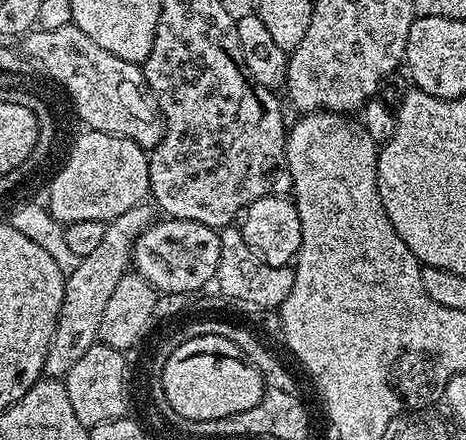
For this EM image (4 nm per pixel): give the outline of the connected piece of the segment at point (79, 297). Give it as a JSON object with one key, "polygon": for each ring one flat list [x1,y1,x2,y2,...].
{"polygon":[[141,204,112,219,106,225,106,236,102,236,97,250,82,258,78,268,71,270,65,277,62,308,56,321,56,331,50,340,50,348,46,352,44,374,47,377,63,379,64,375,70,372,70,368,74,368,77,360,96,345,100,337,102,312,106,312,106,300,110,300,114,288,118,288,118,280,122,280,122,276,129,273,132,243,147,226,152,225,154,215,151,209,153,210,151,205]]}

